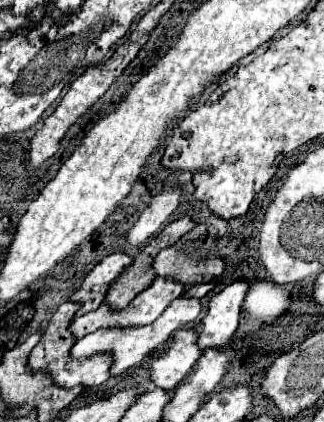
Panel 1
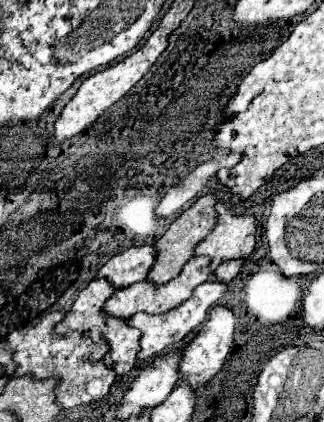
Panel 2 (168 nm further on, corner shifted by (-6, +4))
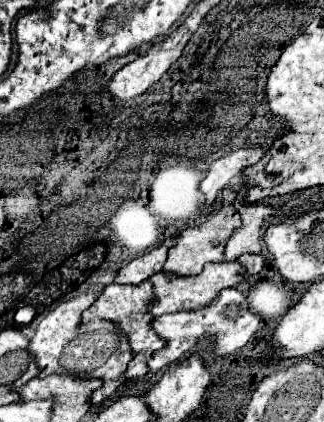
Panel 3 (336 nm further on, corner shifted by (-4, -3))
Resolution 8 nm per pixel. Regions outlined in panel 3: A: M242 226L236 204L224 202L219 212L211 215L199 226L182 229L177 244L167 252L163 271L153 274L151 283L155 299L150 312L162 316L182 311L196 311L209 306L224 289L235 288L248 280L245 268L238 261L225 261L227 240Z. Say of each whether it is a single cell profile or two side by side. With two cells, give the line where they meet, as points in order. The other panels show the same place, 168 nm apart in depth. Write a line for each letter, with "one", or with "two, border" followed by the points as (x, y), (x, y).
A: two, border (225, 261), (208, 262), (199, 272), (190, 275), (163, 271)

